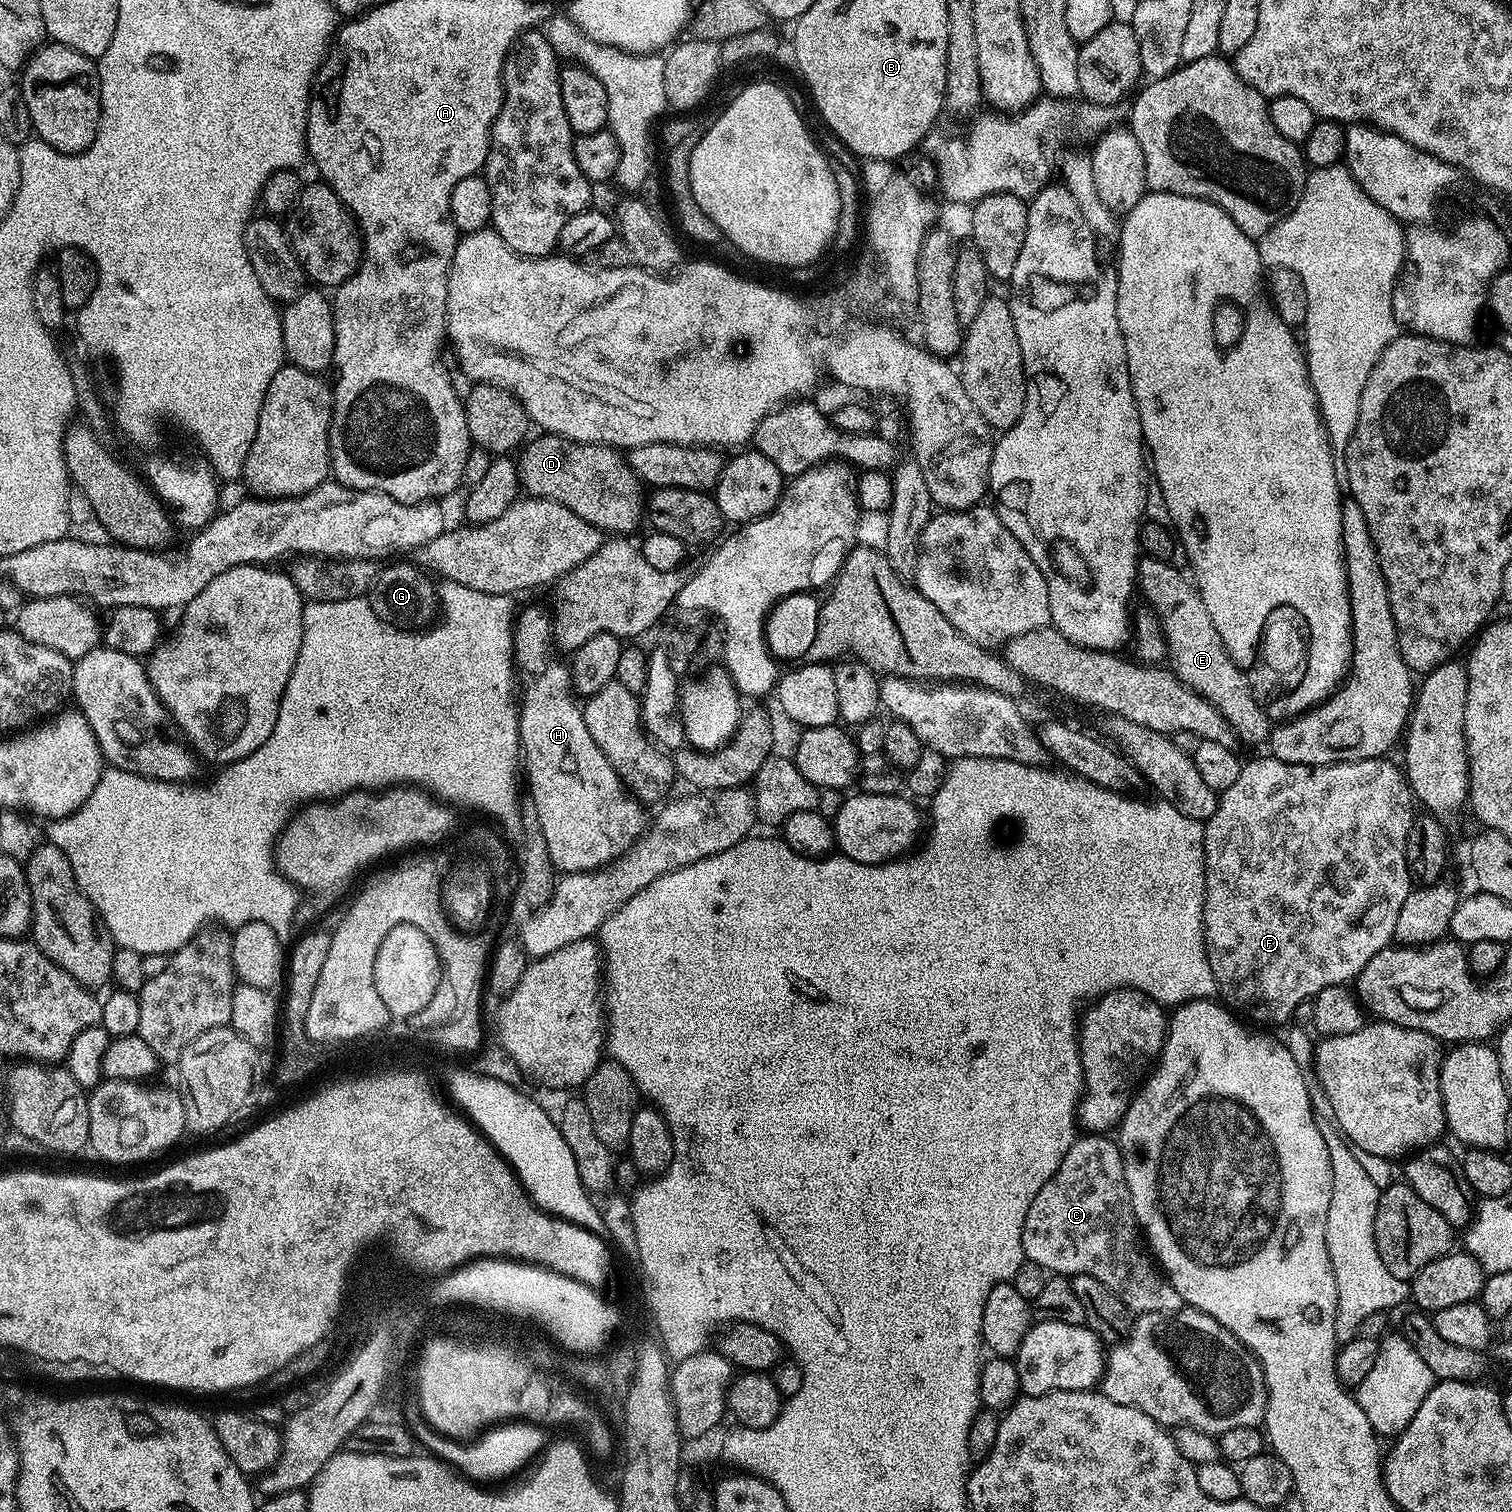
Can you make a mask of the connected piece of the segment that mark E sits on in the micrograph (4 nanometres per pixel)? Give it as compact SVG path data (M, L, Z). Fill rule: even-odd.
M1141 555L1136 566L1136 584L1138 592L1148 599L1151 611L1160 620L1160 625L1164 630L1164 640L1168 643L1169 655L1171 659L1176 659L1174 671L1180 681L1202 698L1209 700L1213 706L1220 711L1222 716L1230 722L1239 739L1248 742L1267 741L1270 736L1270 716L1262 705L1256 701L1256 696L1252 693L1252 684L1248 681L1249 673L1240 668L1230 658L1222 638L1218 638L1218 630L1214 630L1214 621L1210 618L1210 613L1206 611L1206 602L1202 602L1199 592L1196 591L1195 583L1187 575L1180 573L1181 569L1174 564L1167 564L1153 556Z

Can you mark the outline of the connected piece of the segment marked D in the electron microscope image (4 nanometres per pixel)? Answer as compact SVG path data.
M540 434L540 437L535 440L535 438L529 439L527 443L519 449L518 457L515 461L516 474L520 479L520 487L529 497L536 497L538 499L548 499L550 502L561 503L562 506L569 507L574 514L578 514L578 517L584 518L586 522L592 523L593 526L599 528L604 534L632 534L636 527L639 526L640 520L642 524L642 517L646 512L646 496L642 491L640 493L640 488L642 489L642 481L633 474L628 466L627 459L617 449L608 447L607 444L574 444L572 441L562 438L561 436L554 436L551 434Z

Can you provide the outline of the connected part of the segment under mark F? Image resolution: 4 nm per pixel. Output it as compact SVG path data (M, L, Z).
M1265 754L1261 760L1252 760L1249 764L1247 761L1241 767L1234 786L1219 793L1216 810L1204 824L1204 948L1208 951L1210 970L1216 979L1219 995L1224 995L1223 1003L1237 1013L1245 1012L1249 1021L1257 1020L1260 1026L1288 1024L1299 1003L1312 1000L1326 990L1326 986L1347 985L1355 981L1366 962L1370 962L1378 950L1393 943L1402 902L1406 902L1414 887L1414 877L1408 870L1406 858L1406 838L1414 819L1414 797L1401 765L1391 764L1390 761L1388 758L1377 758L1351 760L1345 764L1291 764Z

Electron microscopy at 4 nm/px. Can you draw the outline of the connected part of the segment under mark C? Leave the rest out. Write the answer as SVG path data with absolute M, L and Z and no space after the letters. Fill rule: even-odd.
M1104 1134L1081 1135L1066 1150L1066 1158L1062 1158L1050 1182L1038 1190L1022 1226L1025 1261L1065 1278L1090 1274L1090 1278L1098 1278L1133 1314L1175 1314L1185 1307L1184 1299L1146 1247L1130 1202L1119 1143L1108 1138Z

